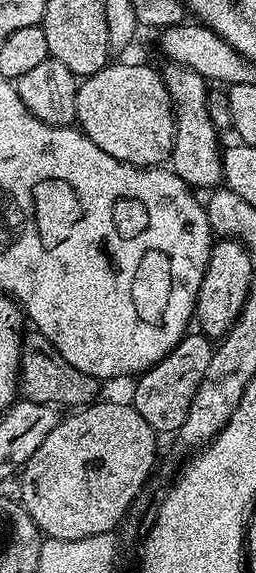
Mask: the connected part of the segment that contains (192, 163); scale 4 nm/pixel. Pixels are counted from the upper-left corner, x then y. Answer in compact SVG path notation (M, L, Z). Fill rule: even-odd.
M168 62L165 65L165 68L162 68L162 75L172 99L172 113L176 115L176 137L172 143L172 155L170 157L171 171L175 172L178 178L186 181L189 188L193 190L215 189L224 179L224 163L222 161L222 143L220 144L219 138L216 137L219 136L218 129L214 126L214 122L210 122L210 116L206 114L206 98L210 91L209 81L204 80L202 74L198 74L181 64Z

